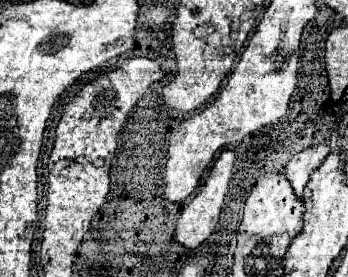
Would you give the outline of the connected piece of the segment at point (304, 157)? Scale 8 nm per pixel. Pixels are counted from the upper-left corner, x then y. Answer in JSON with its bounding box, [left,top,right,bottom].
[283,143,329,197]

